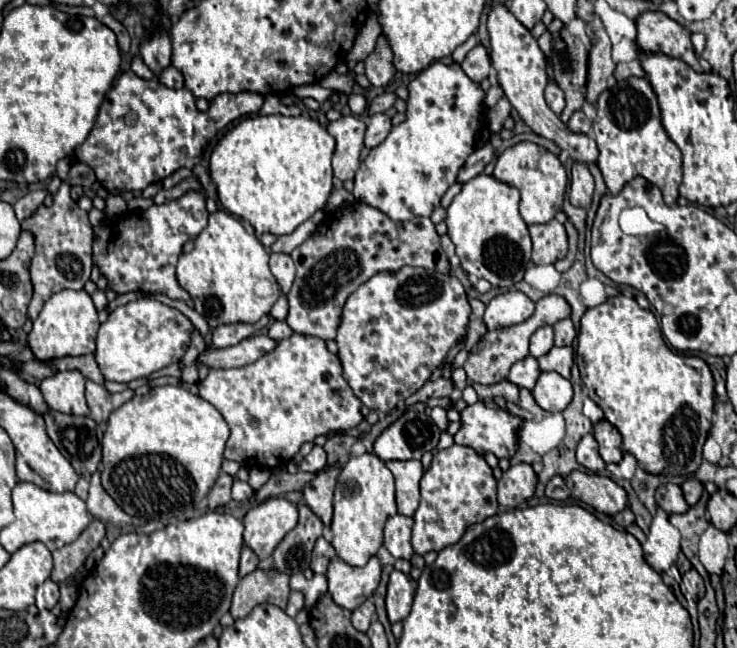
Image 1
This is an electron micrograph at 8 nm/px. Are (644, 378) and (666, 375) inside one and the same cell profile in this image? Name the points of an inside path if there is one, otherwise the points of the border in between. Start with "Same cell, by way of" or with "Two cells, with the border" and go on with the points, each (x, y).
Same cell, by way of (655, 380)

